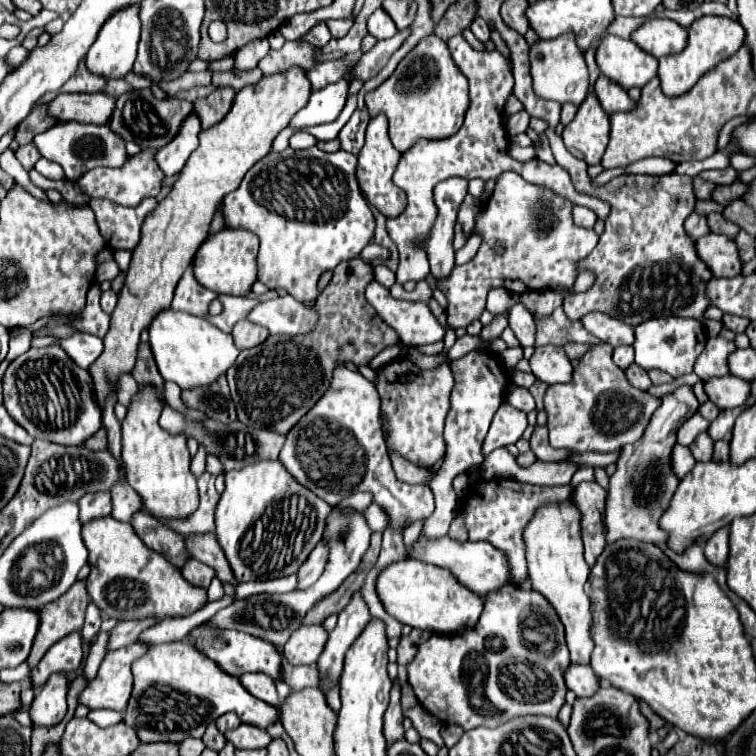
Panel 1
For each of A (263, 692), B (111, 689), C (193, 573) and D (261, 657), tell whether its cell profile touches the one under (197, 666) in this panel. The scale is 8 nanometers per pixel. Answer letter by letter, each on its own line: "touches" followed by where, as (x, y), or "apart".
A: touches (254, 695)
B: touches (132, 677)
C: apart
D: touches (215, 663)

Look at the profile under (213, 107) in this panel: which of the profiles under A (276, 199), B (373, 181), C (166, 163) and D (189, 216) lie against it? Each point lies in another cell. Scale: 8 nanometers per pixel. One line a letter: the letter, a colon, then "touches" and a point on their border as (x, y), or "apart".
A: apart
B: apart
C: touches (198, 118)
D: touches (224, 115)

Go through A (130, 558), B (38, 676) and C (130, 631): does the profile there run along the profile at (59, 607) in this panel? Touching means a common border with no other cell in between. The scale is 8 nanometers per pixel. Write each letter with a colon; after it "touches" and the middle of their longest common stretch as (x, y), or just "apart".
A: touches (87, 590)
B: touches (52, 645)
C: apart

